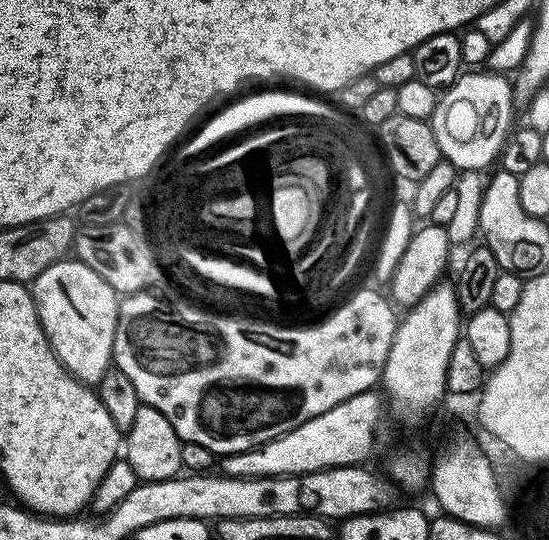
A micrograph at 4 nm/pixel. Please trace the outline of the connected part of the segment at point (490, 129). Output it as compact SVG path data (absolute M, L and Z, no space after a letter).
M485 69L471 71L474 71L471 75L459 75L455 83L439 94L434 115L428 122L445 162L452 164L459 172L482 173L493 159L495 162L506 136L512 130L510 122L514 119L516 100L511 80L505 74Z

